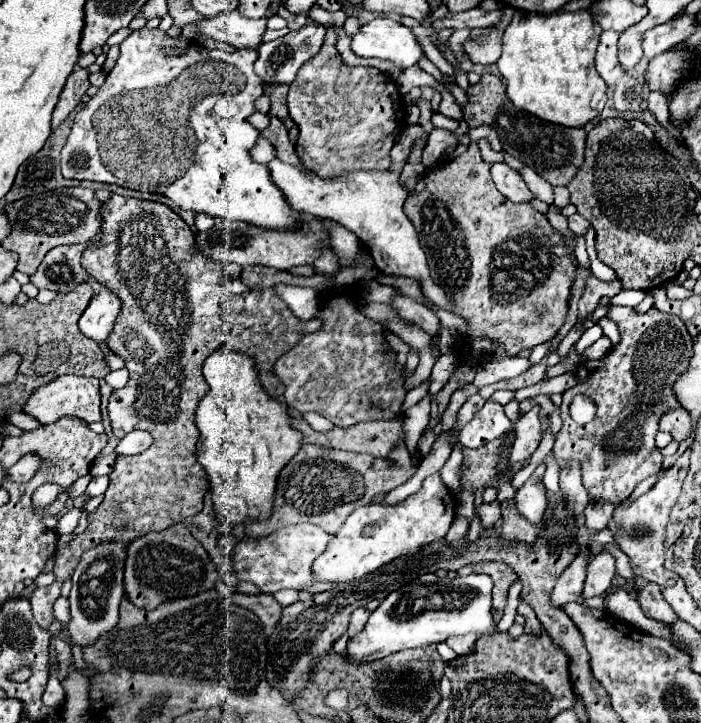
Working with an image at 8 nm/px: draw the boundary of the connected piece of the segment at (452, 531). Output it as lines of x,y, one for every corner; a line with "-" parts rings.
455,518
445,538
451,542
451,540
457,540
457,538
465,536
465,534
467,534
467,526
469,526
469,522
467,522
465,518

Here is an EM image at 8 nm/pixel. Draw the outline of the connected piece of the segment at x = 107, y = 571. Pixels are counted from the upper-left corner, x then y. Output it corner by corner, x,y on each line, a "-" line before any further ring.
101,542
83,552
81,562
73,574
73,588
69,594
71,618
65,626
69,634
69,644
85,648
93,644
101,634
113,630
119,620
119,604
125,596
123,568
125,568
125,548
127,542

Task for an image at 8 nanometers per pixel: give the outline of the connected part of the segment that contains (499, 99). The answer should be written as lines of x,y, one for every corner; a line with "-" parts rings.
485,74
475,86
467,88
467,104
463,106
463,120
469,128
481,124
493,126
499,134
503,150
511,150
523,164
529,164
541,178
551,186
567,186
585,160
585,130
583,128
563,128
551,122
543,122
529,112
523,112
507,102
505,86
497,76

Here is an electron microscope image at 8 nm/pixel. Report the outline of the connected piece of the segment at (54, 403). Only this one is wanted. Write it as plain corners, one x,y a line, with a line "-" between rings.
61,376
49,384
43,384
41,388
33,390
29,396
27,404
23,406
23,412
35,418
39,424
53,424
63,416
77,416
85,422
99,422
101,412
99,412
99,380
95,378
85,378
85,376

